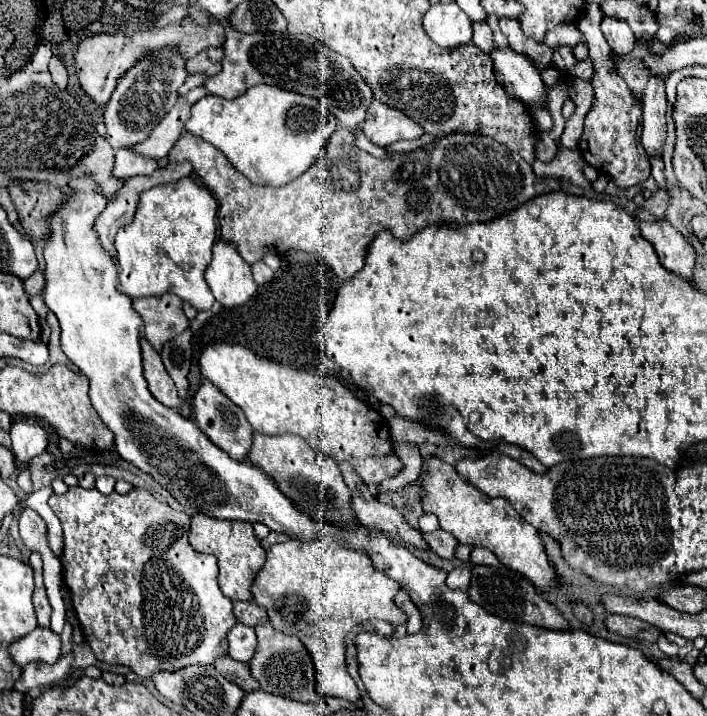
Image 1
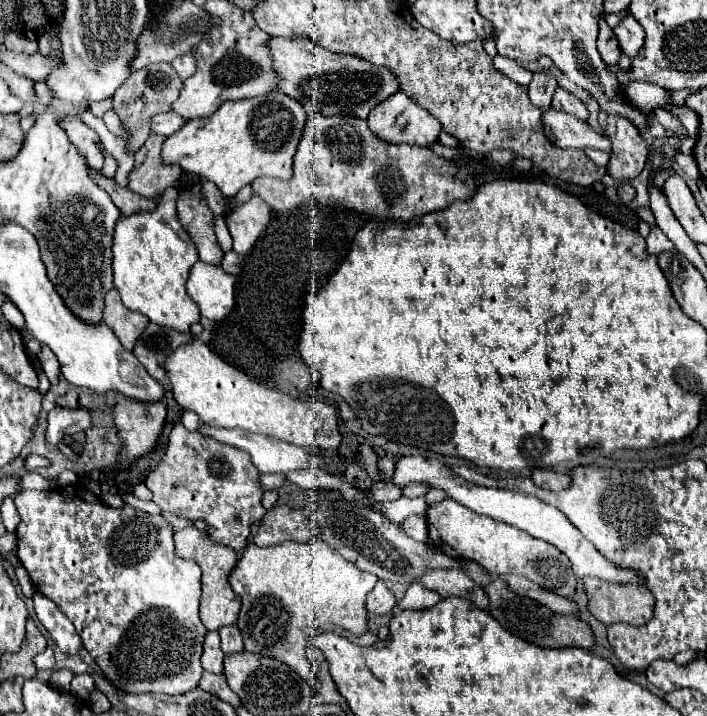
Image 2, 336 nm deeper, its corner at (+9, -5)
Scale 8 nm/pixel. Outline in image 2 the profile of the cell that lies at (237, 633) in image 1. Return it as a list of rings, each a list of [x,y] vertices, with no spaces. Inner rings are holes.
[[[209,631],[203,643],[203,669],[209,673],[223,673],[223,651],[221,651],[221,643],[219,643],[219,633],[217,631]]]

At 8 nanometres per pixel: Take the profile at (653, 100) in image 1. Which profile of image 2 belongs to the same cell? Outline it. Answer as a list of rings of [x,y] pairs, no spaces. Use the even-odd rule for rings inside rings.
[[[653,225],[647,235],[647,251],[651,255],[659,255],[659,253],[671,251],[671,249],[673,249],[673,245],[671,245],[671,241],[667,241],[667,235],[657,225]]]

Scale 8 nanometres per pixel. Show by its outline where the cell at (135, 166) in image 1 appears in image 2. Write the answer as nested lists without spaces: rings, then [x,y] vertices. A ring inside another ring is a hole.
[[[159,113],[151,119],[151,133],[157,133],[157,135],[163,135],[163,137],[169,137],[171,133],[175,133],[185,121],[177,115],[177,113]]]

